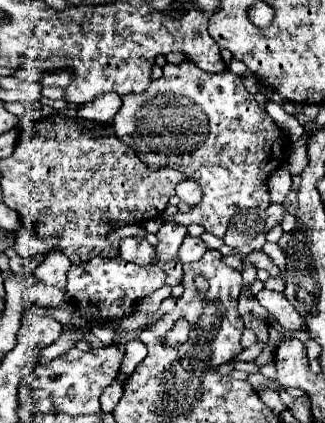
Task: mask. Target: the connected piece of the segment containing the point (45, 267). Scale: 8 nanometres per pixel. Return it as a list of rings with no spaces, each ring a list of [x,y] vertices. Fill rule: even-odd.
[[[52,251],[34,271],[34,277],[44,283],[44,285],[52,285],[58,289],[66,287],[66,273],[70,271],[70,261],[66,259],[66,255]]]

